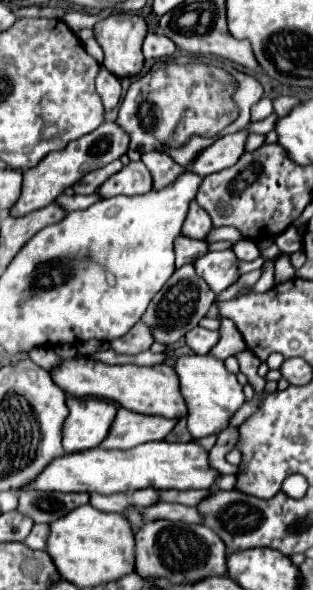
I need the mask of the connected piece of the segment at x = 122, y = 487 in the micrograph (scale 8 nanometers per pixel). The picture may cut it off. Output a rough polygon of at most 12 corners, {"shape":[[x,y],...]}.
{"shape":[[194,442],[54,458],[20,490],[118,494],[210,488]]}

